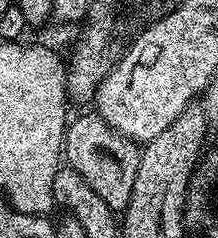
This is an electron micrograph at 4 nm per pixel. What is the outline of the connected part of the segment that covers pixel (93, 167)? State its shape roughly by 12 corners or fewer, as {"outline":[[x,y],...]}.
{"outline":[[96,114],[66,126],[64,162],[115,213],[135,189],[138,144]]}

